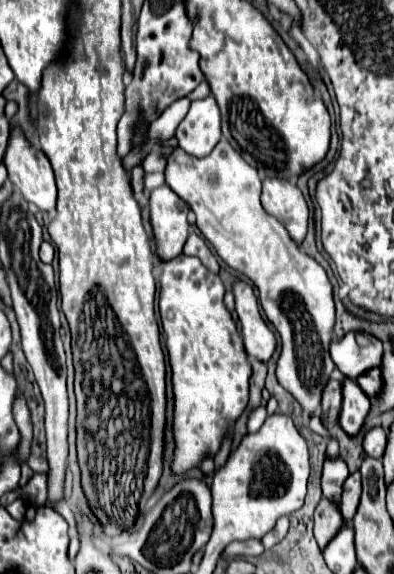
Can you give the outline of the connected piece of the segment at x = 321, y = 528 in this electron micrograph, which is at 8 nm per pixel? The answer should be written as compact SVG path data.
M322 498L320 504L316 506L316 512L314 512L314 536L316 536L316 542L322 550L338 534L342 524L344 522L342 522L342 514L340 514L338 506L334 506L332 502Z

